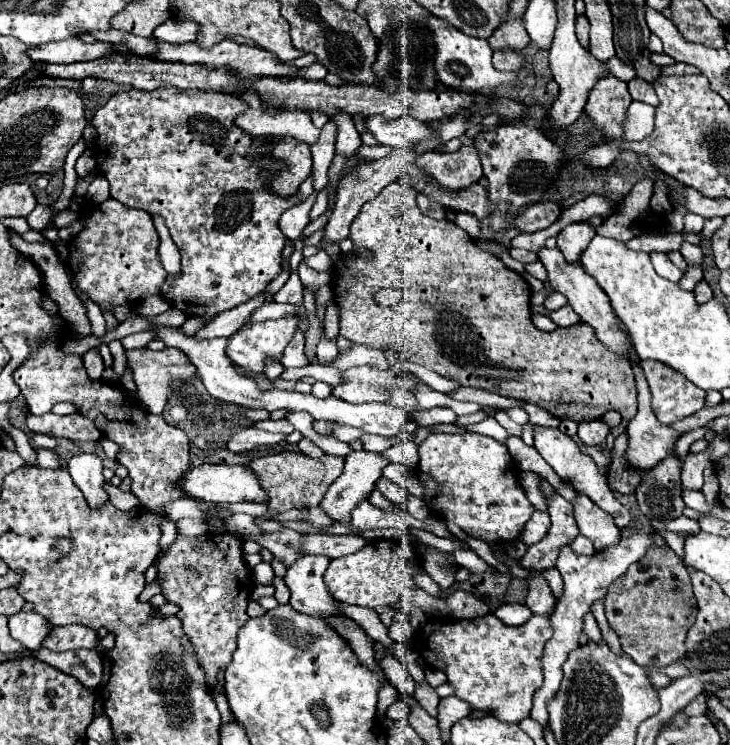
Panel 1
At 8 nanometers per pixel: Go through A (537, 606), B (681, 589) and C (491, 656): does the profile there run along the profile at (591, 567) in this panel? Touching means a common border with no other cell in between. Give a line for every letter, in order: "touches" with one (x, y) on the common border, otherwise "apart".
A: touches (553, 608)
B: touches (627, 569)
C: touches (541, 665)

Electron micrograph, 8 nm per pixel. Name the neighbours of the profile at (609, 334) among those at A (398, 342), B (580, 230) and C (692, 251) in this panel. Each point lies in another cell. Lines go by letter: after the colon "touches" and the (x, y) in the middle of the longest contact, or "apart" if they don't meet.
A: touches (601, 340)
B: touches (565, 256)
C: apart

